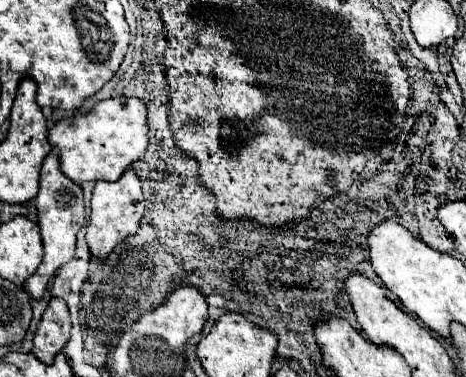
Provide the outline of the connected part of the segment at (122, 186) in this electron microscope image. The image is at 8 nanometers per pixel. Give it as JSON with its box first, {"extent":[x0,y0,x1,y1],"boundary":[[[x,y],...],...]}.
{"extent":[86,167,144,257],"boundary":[[[128,167],[122,177],[114,183],[110,181],[96,181],[96,187],[92,191],[92,201],[90,201],[90,225],[86,233],[86,241],[90,251],[96,257],[106,257],[116,243],[120,243],[124,237],[136,233],[138,223],[144,213],[144,195],[142,195],[142,181],[140,177]]]}

